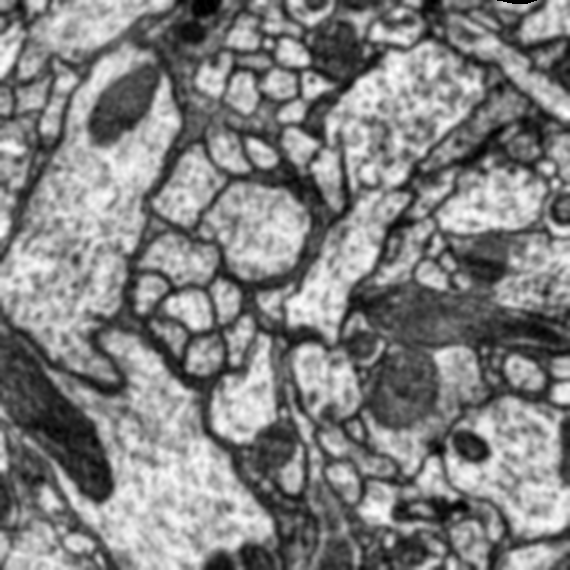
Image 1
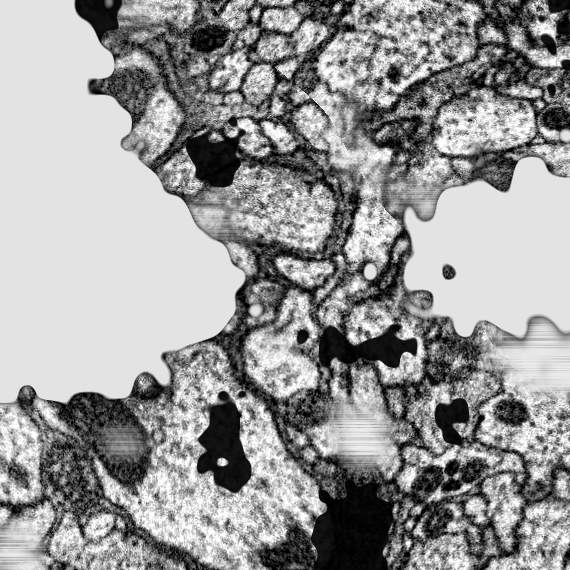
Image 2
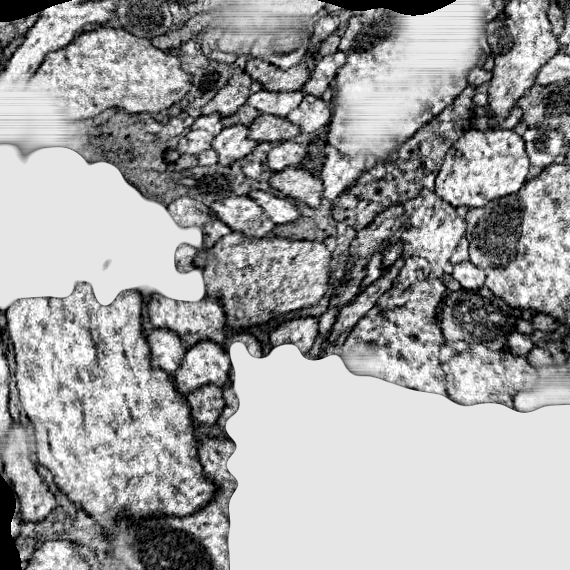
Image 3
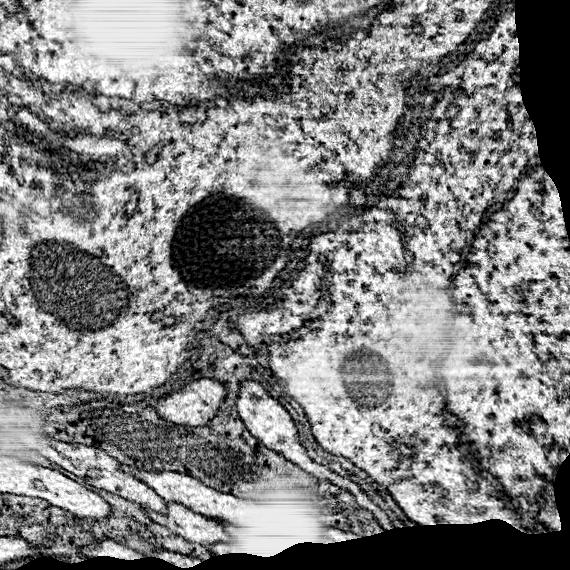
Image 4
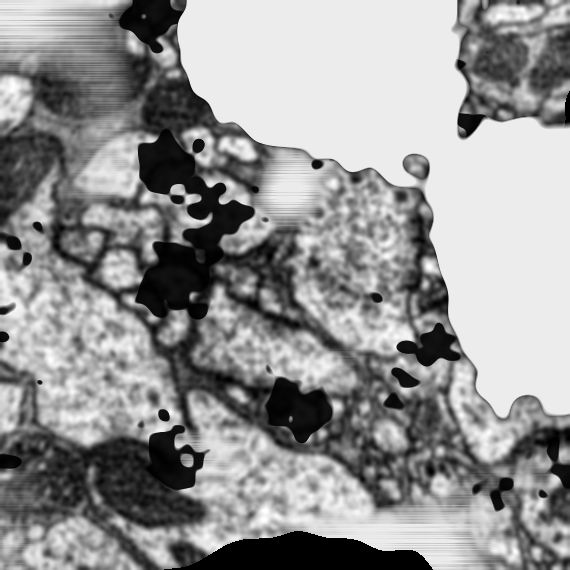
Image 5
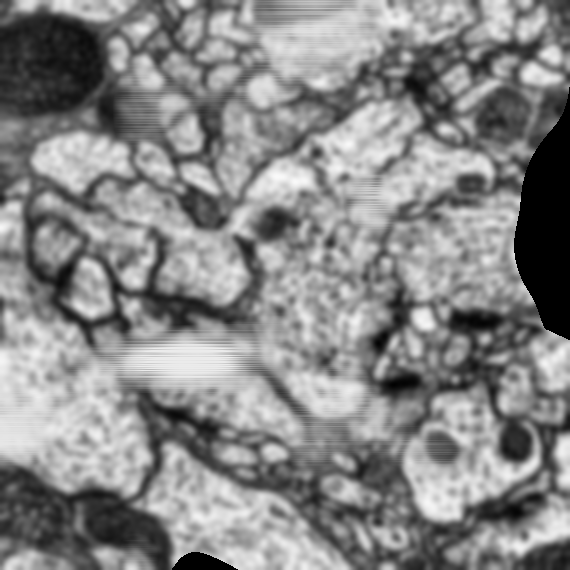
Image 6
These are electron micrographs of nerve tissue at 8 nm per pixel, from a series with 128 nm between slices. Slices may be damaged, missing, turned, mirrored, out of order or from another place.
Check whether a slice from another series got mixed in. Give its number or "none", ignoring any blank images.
4

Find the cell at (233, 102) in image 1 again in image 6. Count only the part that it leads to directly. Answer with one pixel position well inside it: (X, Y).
(148, 76)

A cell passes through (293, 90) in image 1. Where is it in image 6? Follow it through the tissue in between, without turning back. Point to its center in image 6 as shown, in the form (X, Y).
(180, 67)

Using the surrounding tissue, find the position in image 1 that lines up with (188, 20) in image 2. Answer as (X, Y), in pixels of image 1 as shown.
(173, 20)

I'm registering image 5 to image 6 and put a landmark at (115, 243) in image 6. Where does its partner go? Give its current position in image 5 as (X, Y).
(120, 227)

